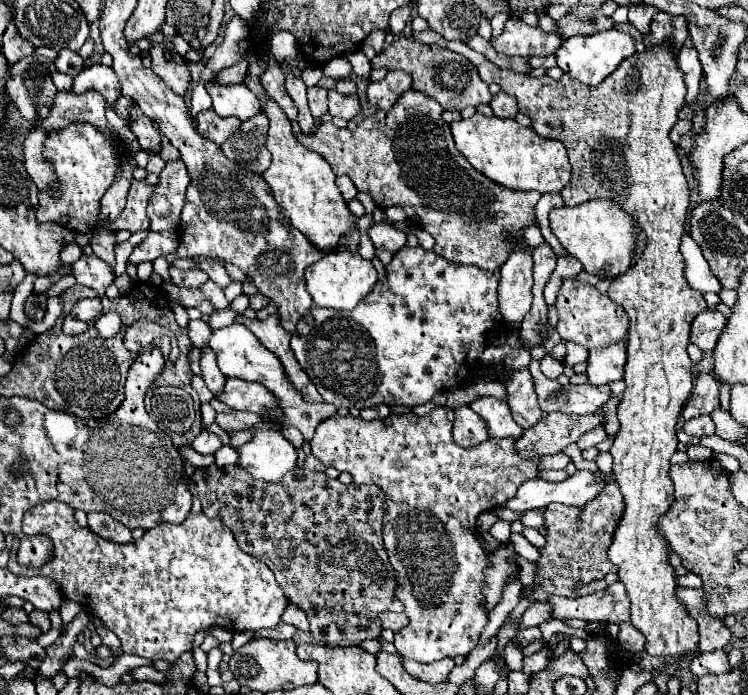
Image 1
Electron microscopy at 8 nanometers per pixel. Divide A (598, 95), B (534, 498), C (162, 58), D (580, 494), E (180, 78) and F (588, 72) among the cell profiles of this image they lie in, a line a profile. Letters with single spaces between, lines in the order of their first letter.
A
B D
C E
F

